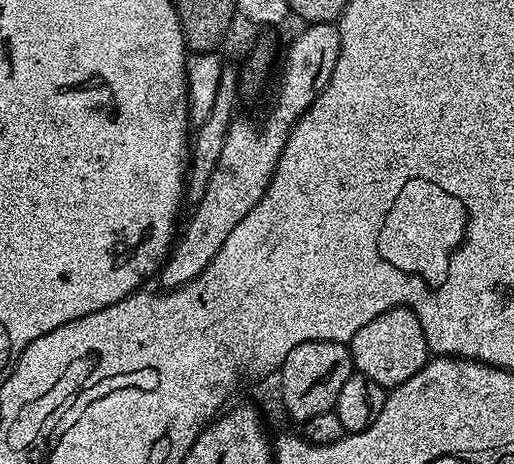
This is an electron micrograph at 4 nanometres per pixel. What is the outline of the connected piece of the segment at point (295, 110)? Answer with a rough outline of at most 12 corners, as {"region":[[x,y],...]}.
{"region":[[335,23],[287,47],[263,120],[231,120],[160,288],[185,286],[261,201],[337,65]]}

